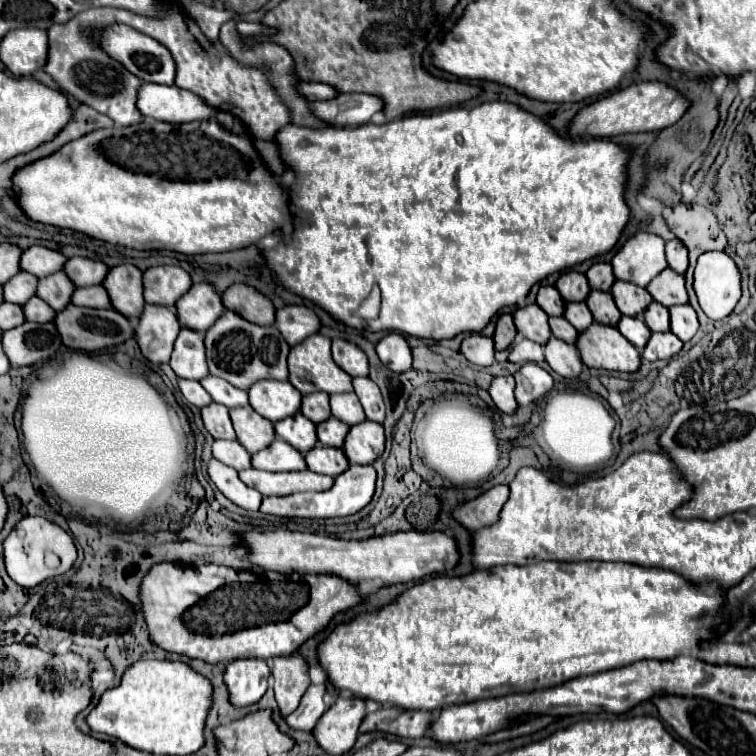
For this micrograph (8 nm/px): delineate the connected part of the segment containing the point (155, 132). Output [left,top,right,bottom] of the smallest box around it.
[11,118,293,254]

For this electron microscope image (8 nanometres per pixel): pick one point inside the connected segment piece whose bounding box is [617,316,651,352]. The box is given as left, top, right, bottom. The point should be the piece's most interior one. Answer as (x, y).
(633, 329)

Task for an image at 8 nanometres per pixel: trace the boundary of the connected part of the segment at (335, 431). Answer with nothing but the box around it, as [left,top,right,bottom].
[317,420,349,448]

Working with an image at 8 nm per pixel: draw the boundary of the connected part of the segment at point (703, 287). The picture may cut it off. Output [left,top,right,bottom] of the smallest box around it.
[693,252,741,320]

